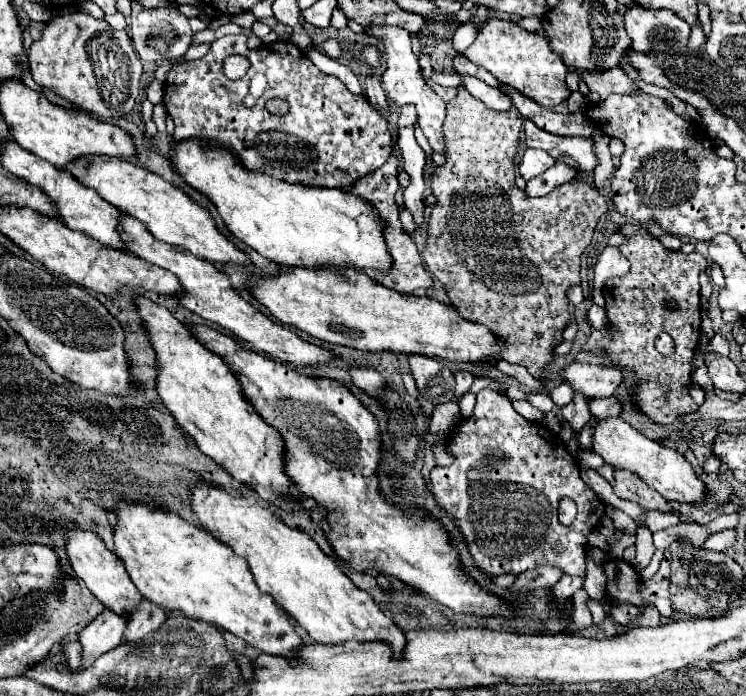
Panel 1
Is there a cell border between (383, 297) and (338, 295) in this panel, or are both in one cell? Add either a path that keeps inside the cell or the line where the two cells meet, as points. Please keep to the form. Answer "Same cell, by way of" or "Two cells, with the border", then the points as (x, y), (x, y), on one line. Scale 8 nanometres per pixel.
Same cell, by way of (360, 294)

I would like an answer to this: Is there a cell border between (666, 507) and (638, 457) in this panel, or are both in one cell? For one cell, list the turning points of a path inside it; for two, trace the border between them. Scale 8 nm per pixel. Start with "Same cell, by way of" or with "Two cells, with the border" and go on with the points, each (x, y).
Two cells, with the border (615, 471), (624, 469), (633, 472), (642, 478), (649, 487), (652, 487), (666, 500), (670, 501)

